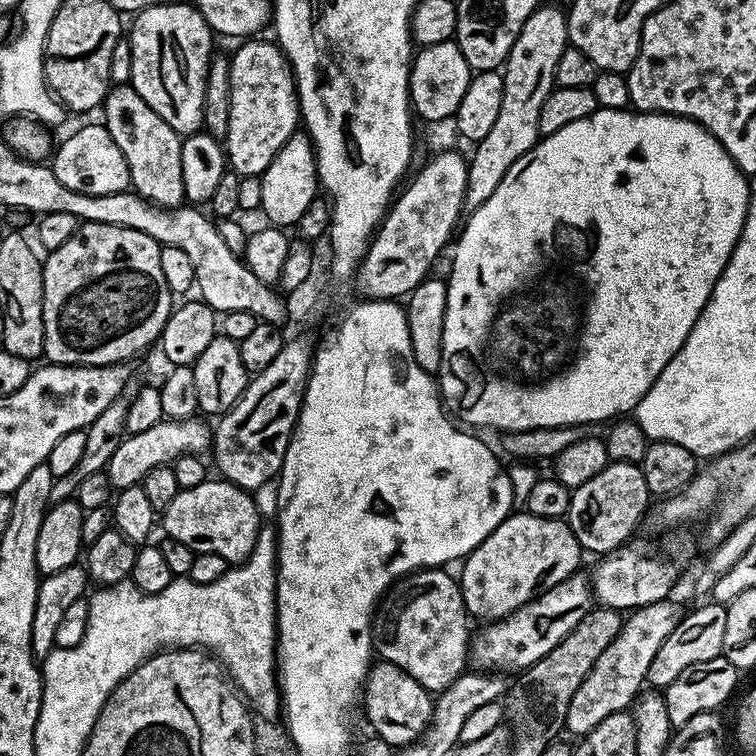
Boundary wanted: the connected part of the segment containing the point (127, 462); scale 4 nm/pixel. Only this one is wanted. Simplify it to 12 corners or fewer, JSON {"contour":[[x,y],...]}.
{"contour":[[200,418],[159,420],[125,435],[107,466],[119,490],[179,456],[200,456],[214,428]]}

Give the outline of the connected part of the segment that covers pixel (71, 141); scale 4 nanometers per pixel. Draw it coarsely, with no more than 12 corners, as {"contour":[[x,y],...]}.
{"contour":[[100,122],[59,141],[50,166],[62,186],[125,191],[126,158]]}

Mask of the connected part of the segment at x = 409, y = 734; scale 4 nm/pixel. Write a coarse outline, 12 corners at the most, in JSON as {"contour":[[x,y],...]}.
{"contour":[[389,660],[368,672],[362,712],[399,750],[432,722],[433,693]]}

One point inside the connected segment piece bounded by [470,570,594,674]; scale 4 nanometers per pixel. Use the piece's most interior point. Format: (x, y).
(520, 640)

